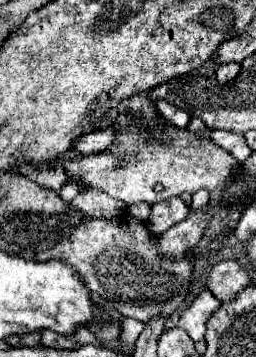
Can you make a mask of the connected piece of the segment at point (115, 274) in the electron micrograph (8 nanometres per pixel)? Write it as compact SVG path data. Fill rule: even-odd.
M126 212L110 220L84 218L82 226L76 226L68 240L48 252L38 252L36 260L68 262L88 290L112 302L122 316L130 316L140 322L148 322L154 314L170 316L184 302L194 268L192 254L180 262L160 258L156 240L148 232L146 224Z

